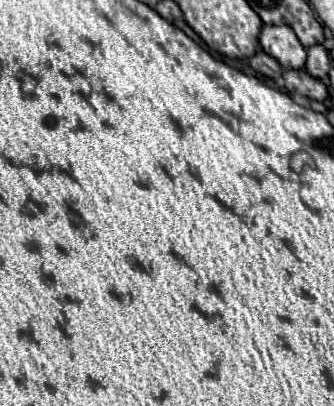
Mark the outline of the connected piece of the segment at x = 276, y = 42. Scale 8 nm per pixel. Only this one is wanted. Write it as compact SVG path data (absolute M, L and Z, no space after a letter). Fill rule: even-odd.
M262 25L258 37L262 49L272 55L284 69L302 69L306 63L306 49L288 25Z

